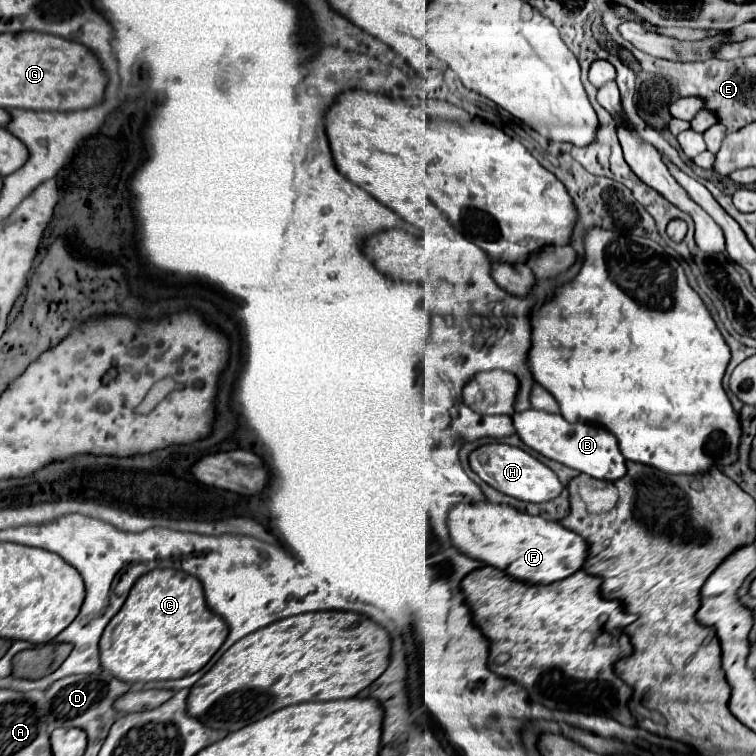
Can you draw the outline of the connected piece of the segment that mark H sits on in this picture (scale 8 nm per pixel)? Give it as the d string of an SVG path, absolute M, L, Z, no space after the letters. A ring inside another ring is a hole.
M503 443L481 445L475 451L471 451L469 463L471 463L471 469L485 483L489 483L497 491L511 495L515 499L521 499L521 501L545 503L545 501L555 499L563 489L557 475L547 465L543 465L539 459L535 459L533 455L529 455L527 451L523 451L519 447L511 447L511 445L503 445Z

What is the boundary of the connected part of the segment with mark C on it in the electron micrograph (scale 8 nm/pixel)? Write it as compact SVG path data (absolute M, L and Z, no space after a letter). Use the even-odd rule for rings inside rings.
M171 568L145 573L99 641L101 667L121 681L181 679L203 669L225 643L229 627L205 603L197 577Z

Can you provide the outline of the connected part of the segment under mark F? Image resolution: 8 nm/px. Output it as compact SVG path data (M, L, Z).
M489 501L459 503L449 511L447 527L453 547L463 555L493 565L525 583L553 583L583 567L587 557L585 541L555 521L533 517L509 505Z

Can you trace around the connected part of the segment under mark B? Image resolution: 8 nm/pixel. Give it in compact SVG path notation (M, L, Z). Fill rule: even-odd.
M527 409L523 413L513 415L513 425L521 437L521 441L531 447L533 451L555 459L571 469L577 469L581 473L587 473L595 479L603 481L617 481L627 473L625 457L621 455L621 449L617 445L617 437L611 437L611 433L605 427L599 425L585 425L585 423L569 423L561 415L553 415L547 411Z

